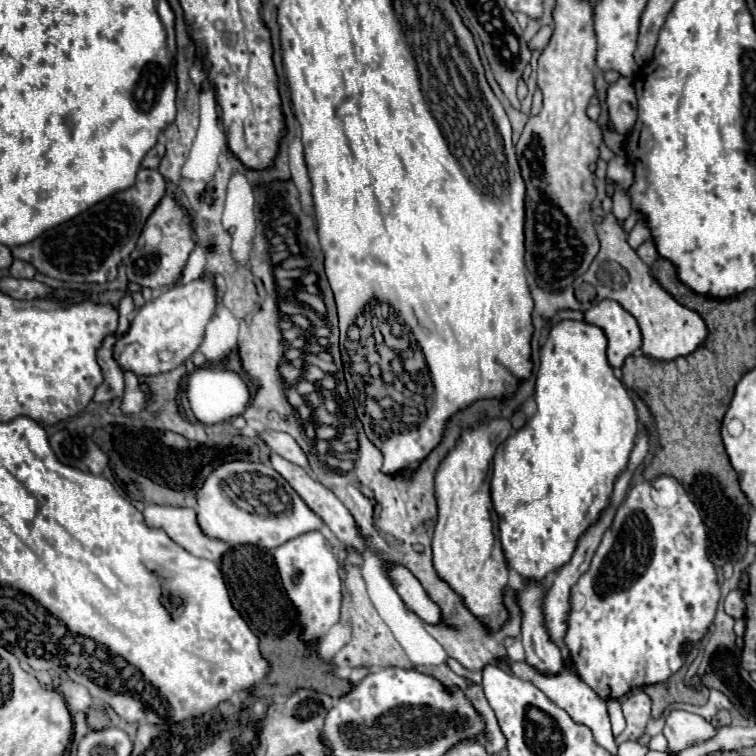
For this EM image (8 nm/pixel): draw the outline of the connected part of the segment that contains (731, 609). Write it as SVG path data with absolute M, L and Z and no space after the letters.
M733 588L729 594L727 594L727 598L725 598L725 612L729 614L729 616L745 616L745 600L743 600L743 596L745 596L745 590L741 590L741 588Z

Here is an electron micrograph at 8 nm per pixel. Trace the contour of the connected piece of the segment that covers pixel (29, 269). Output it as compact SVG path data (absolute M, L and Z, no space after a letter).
M15 260L9 268L11 276L13 278L33 278L35 276L35 266L29 264L29 262L23 262L23 260Z

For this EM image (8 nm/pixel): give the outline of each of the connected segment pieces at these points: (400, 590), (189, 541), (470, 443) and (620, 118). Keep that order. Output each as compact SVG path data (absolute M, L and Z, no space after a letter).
M393 566L389 570L389 578L395 584L397 594L401 596L401 600L405 602L405 606L411 612L415 612L427 624L439 622L441 612L439 612L437 604L429 600L429 596L425 594L421 584L417 582L417 578L409 570L405 570L403 566Z
M147 506L143 510L143 518L147 520L149 528L163 528L171 540L175 540L179 546L187 548L193 556L207 558L217 562L231 546L219 540L211 540L205 534L201 534L193 508L173 508L173 506Z
M491 420L481 424L475 430L469 430L461 436L455 450L447 454L441 462L437 476L435 476L435 496L437 496L437 526L433 536L433 568L437 576L449 584L449 588L463 600L465 608L481 622L487 624L489 632L497 632L509 620L509 610L503 602L505 586L507 586L507 564L503 558L503 550L499 544L499 528L497 528L497 514L491 504L489 496L489 464L495 456L495 448L509 436L511 426L507 420Z
M619 78L607 88L607 112L609 120L619 134L627 134L637 118L635 90L629 78Z

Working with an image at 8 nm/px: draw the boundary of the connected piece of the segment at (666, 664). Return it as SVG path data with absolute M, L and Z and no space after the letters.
M639 482L639 484L635 484L627 492L623 504L619 504L619 508L615 510L611 528L607 528L607 532L603 534L601 546L597 548L589 570L571 588L571 614L569 614L569 630L567 630L567 636L565 636L565 644L571 650L571 658L573 658L573 664L575 664L577 672L579 672L579 676L603 700L615 700L615 698L621 698L623 694L627 694L633 688L649 686L649 684L657 684L657 682L667 680L671 674L675 674L683 666L683 660L685 660L685 654L687 654L689 646L699 642L705 636L707 628L711 626L711 622L715 618L715 610L717 610L717 602L719 602L719 594L721 592L719 592L719 584L717 584L715 566L709 562L707 552L705 552L708 542L707 534L705 534L705 524L703 524L702 516L699 516L699 508L695 508L695 504L689 500L685 490L681 488L677 492L681 492L681 494L677 494L673 498L673 502L667 506L667 504L661 504L661 502L657 502L653 498L653 482Z

